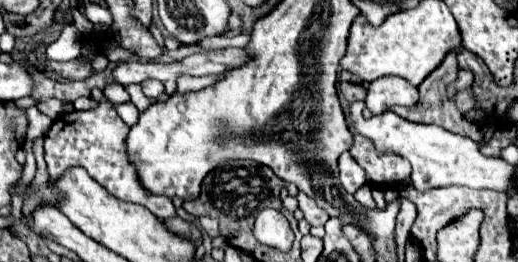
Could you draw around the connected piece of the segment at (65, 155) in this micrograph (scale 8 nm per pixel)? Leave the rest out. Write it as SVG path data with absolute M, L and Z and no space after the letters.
M106 97L101 98L95 110L61 114L45 134L45 162L51 180L59 180L59 176L63 176L63 172L71 166L81 166L89 172L93 180L97 180L113 196L135 204L143 204L161 220L175 216L175 206L167 196L145 192L143 184L139 184L139 176L127 156L127 146L125 146L127 132L129 126L119 118L115 104Z

